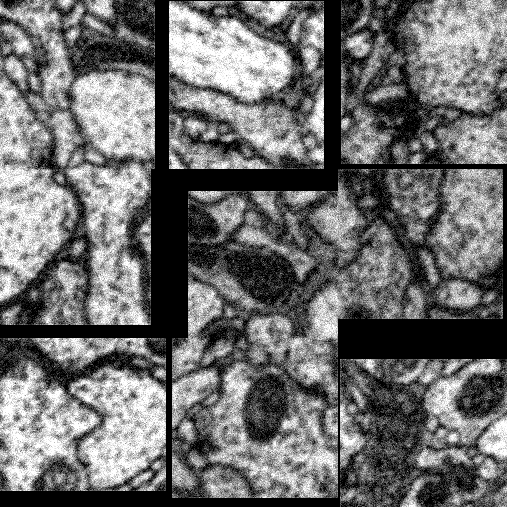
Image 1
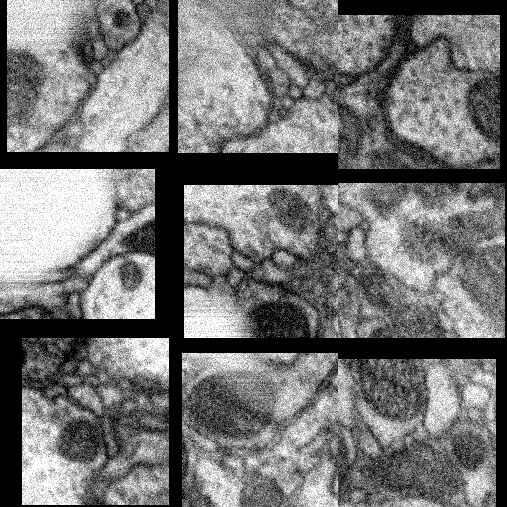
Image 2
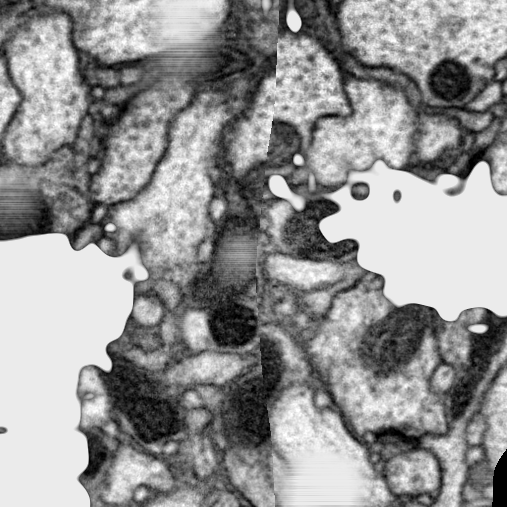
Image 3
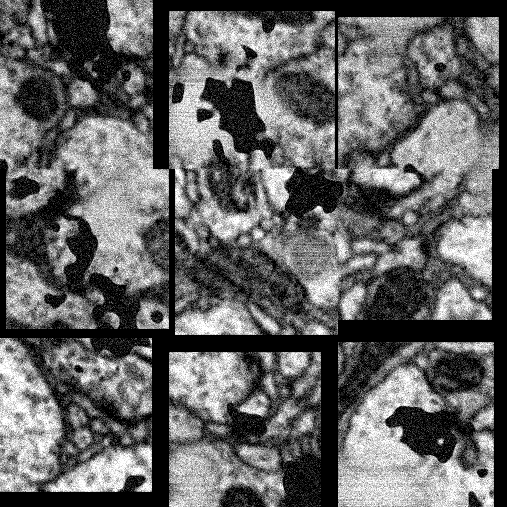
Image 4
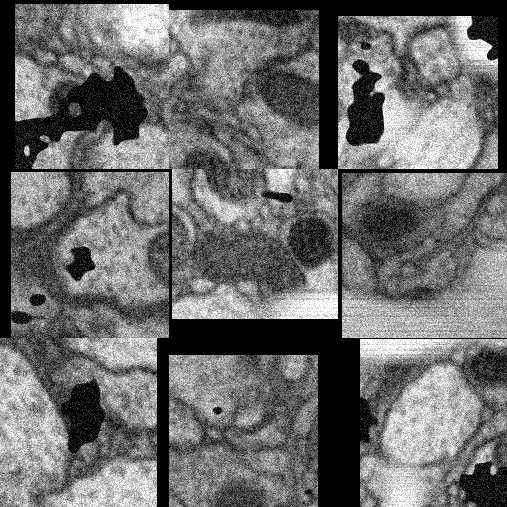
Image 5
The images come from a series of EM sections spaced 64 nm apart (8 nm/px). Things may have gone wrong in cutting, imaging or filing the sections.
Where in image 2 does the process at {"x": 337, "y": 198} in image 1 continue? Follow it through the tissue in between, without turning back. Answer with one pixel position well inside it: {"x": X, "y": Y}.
{"x": 130, "y": 93}

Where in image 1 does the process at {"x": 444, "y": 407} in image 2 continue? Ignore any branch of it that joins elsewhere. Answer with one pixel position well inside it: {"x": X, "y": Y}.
{"x": 501, "y": 440}

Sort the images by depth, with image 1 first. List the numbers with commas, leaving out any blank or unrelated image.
1, 4, 5, 3, 2

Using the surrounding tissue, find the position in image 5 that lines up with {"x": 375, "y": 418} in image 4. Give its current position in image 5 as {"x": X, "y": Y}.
{"x": 410, "y": 416}

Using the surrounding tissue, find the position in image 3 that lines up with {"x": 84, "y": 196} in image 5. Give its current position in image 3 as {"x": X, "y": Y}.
{"x": 357, "y": 75}

